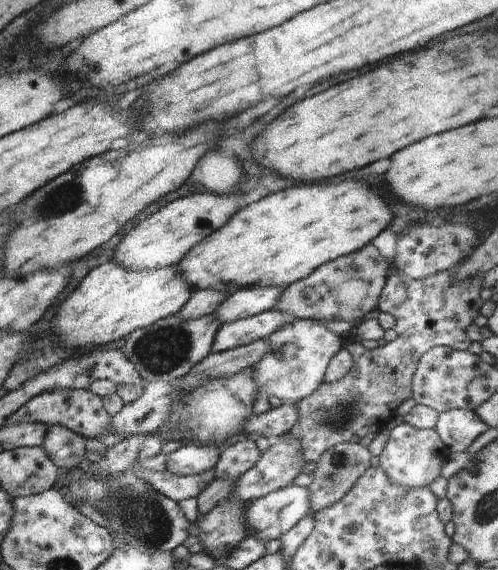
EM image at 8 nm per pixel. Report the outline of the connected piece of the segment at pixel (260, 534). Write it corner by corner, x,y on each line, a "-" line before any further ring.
288,485
287,487
269,492
245,506
245,526
251,531
250,536
265,543
281,538
302,518
310,513
309,492
306,487

